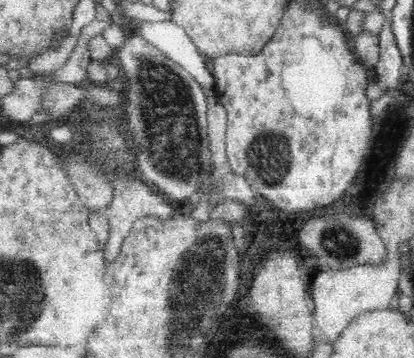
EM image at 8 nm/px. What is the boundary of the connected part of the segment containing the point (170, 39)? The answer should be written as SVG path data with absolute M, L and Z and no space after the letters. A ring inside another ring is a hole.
M133 20L129 27L178 63L202 88L204 87L203 91L207 96L216 96L216 79L208 69L205 57L198 51L197 45L184 27L172 20Z

